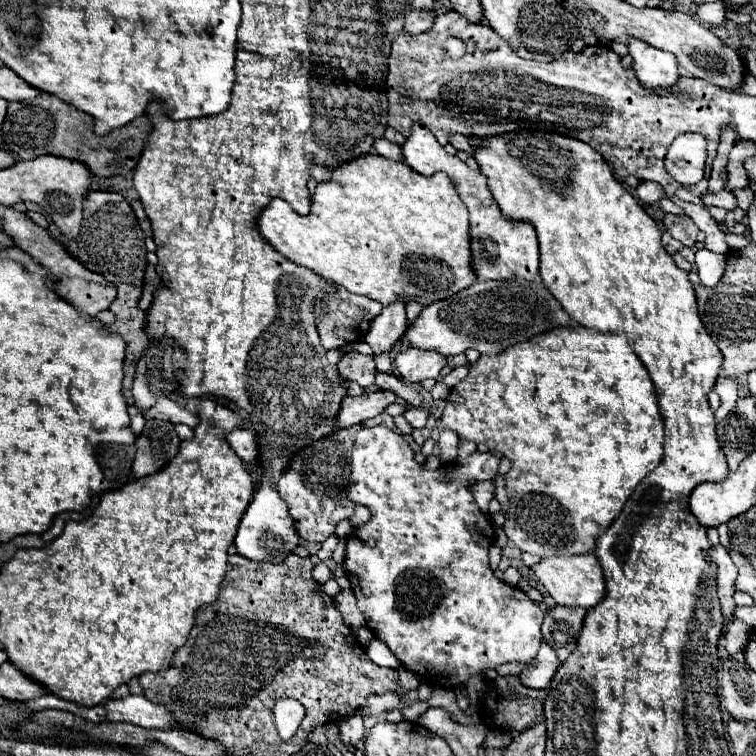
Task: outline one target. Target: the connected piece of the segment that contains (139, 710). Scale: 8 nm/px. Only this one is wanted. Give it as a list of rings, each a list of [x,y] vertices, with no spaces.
[[[131,694],[119,700],[109,698],[103,706],[105,706],[105,722],[129,722],[149,730],[179,726],[179,722],[173,722],[173,718],[169,718],[165,706],[157,706],[149,702],[145,696]]]

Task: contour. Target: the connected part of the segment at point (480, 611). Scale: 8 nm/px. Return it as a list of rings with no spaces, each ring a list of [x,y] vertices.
[[[373,426],[373,428],[363,428],[357,436],[355,436],[355,446],[353,446],[353,454],[351,454],[351,478],[345,486],[345,494],[357,502],[363,504],[371,510],[371,520],[359,528],[355,528],[347,540],[347,556],[345,556],[345,570],[347,576],[351,580],[351,588],[357,596],[357,606],[363,612],[365,620],[367,620],[367,628],[373,630],[373,634],[385,642],[389,646],[389,650],[393,652],[393,656],[411,672],[415,672],[417,676],[423,676],[423,680],[427,680],[433,686],[443,686],[443,688],[459,688],[465,686],[475,674],[487,672],[491,668],[499,668],[501,664],[509,664],[509,662],[523,662],[529,664],[539,648],[541,648],[541,622],[545,612],[531,602],[519,588],[509,586],[507,582],[499,580],[491,568],[489,568],[489,556],[487,556],[487,548],[493,544],[495,540],[495,530],[493,530],[493,522],[479,510],[479,506],[473,500],[471,490],[467,488],[467,482],[477,482],[477,480],[493,480],[499,468],[499,458],[493,456],[491,452],[475,452],[471,454],[465,462],[453,462],[447,464],[441,470],[429,472],[423,470],[419,464],[413,462],[413,450],[409,448],[409,444],[405,442],[405,438],[385,426]]]

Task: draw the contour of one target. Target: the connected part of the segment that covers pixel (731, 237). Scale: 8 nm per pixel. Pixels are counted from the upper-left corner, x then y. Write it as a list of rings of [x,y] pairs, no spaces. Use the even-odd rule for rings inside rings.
[[[726,234],[725,242],[729,244],[731,250],[741,250],[741,248],[745,248],[745,246],[749,244],[747,236],[744,236],[743,234]]]

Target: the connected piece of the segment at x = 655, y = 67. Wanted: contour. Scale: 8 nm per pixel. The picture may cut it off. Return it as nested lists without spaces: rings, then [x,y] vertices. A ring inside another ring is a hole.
[[[629,38],[629,54],[633,56],[633,72],[645,88],[671,88],[677,78],[677,60],[669,52],[661,52],[639,38]]]

